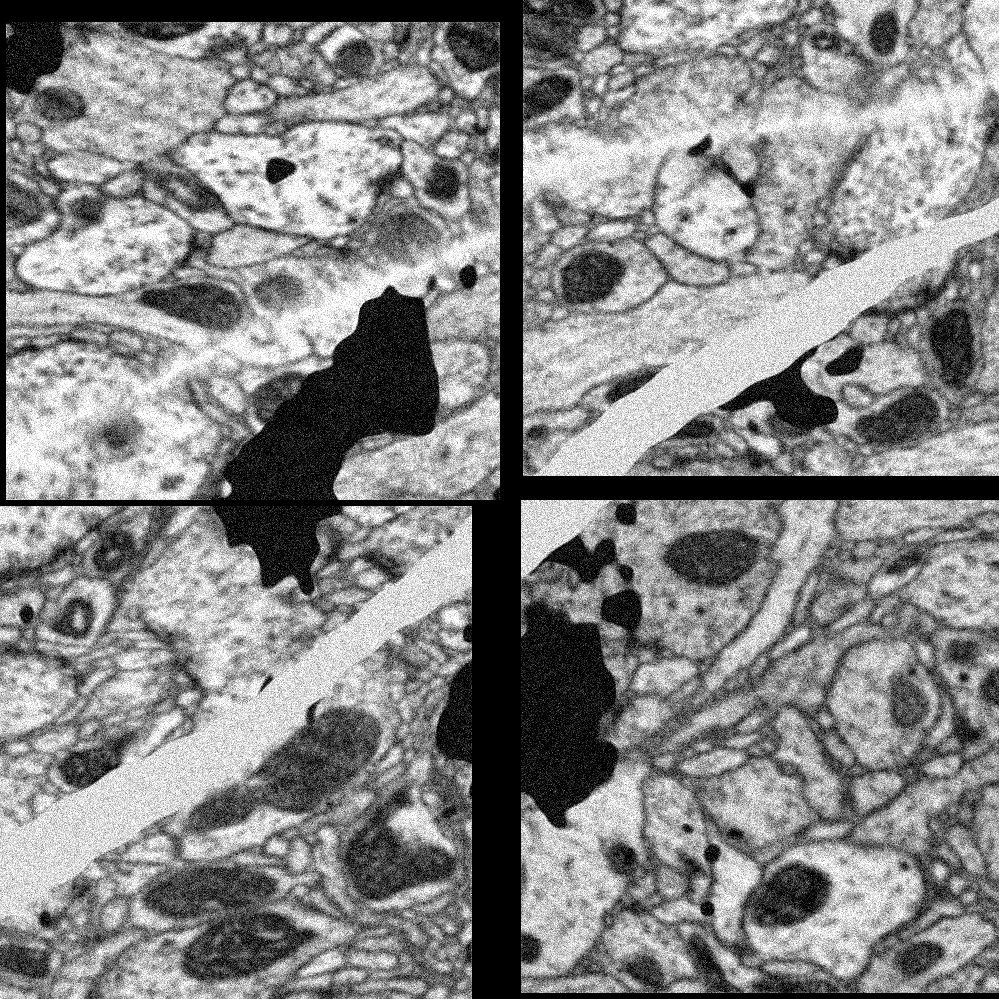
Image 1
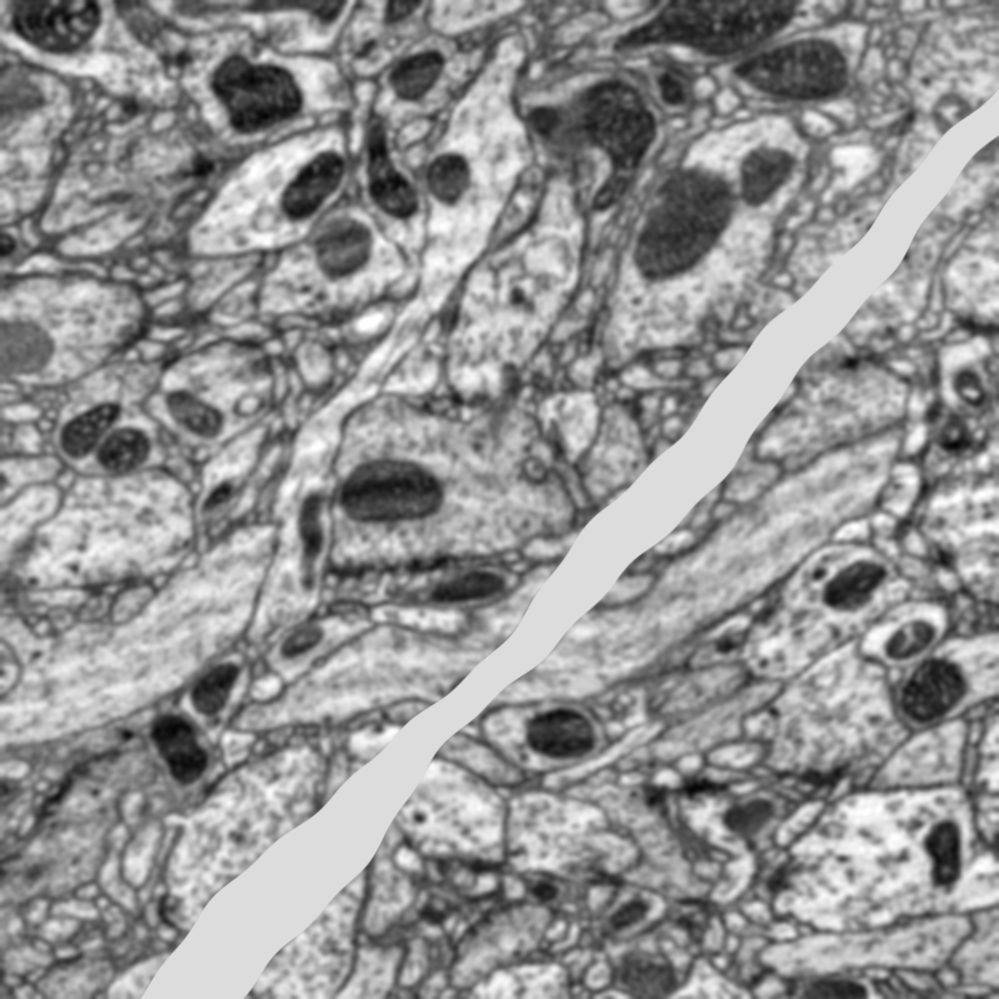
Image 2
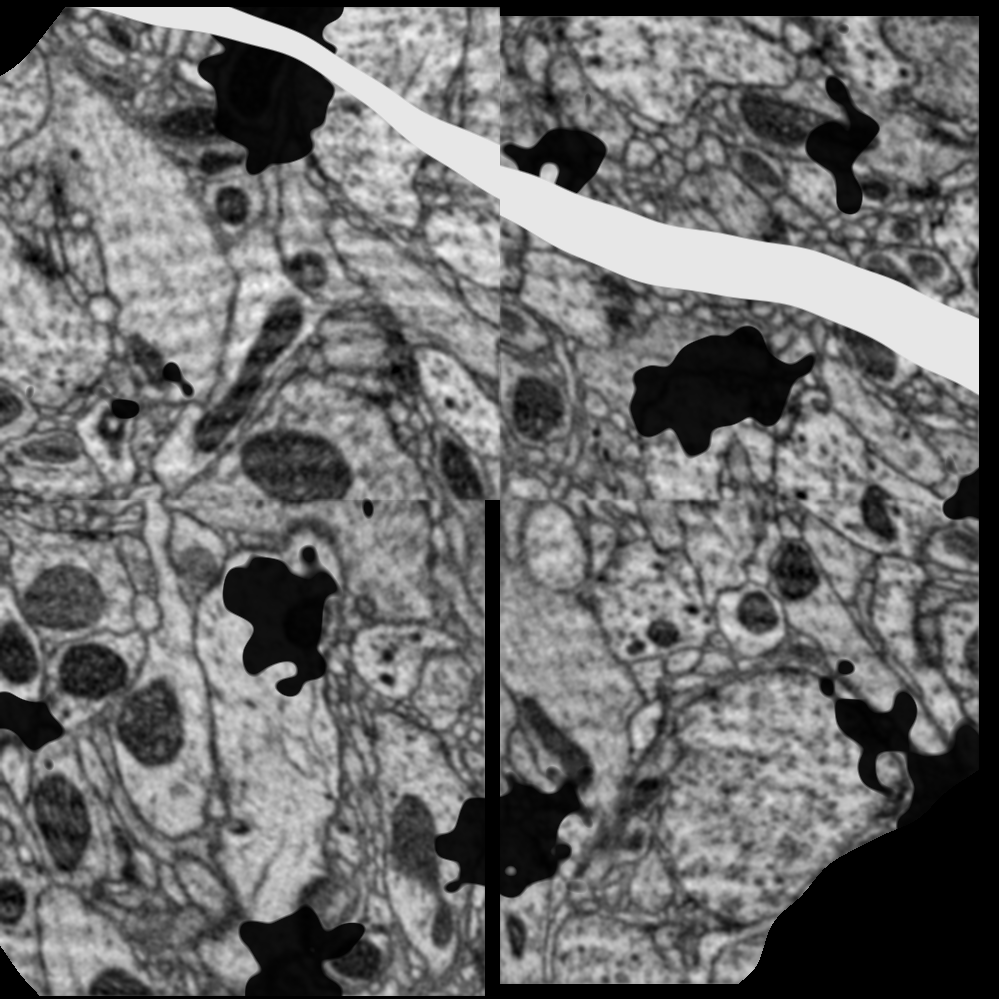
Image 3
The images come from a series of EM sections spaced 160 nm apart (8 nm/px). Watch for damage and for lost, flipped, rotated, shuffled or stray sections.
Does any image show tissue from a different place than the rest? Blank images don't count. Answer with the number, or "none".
none

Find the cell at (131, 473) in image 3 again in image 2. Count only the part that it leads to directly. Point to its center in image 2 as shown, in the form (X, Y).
(223, 474)

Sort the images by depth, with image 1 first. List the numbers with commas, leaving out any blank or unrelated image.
1, 2, 3

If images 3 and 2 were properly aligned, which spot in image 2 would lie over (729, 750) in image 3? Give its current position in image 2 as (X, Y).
(997, 509)

